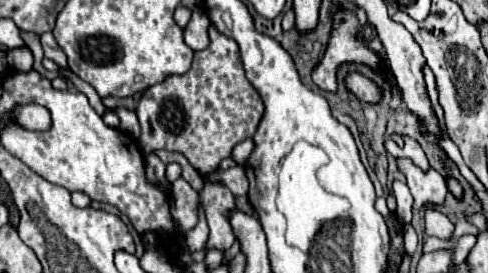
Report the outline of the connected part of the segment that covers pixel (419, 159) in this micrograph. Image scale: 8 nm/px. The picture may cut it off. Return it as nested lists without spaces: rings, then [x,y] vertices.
[[[402,137],[404,139],[404,147],[394,155],[396,159],[410,159],[416,167],[420,167],[422,171],[430,171],[430,163],[428,163],[428,157],[424,153],[424,149],[420,147],[420,143],[412,137]]]

